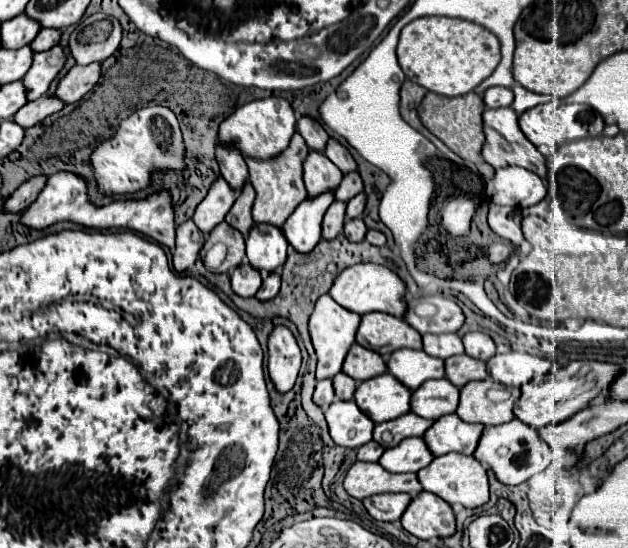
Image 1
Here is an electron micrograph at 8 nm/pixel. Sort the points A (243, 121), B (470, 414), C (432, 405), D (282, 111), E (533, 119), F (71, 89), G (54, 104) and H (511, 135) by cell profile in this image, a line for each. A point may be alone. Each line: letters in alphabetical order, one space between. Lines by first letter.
A D
B
C
E
F
G
H

